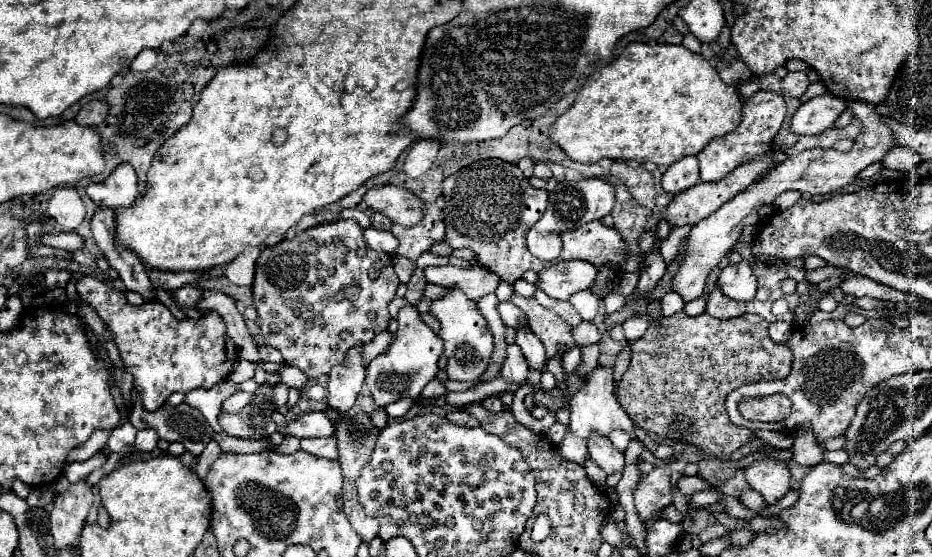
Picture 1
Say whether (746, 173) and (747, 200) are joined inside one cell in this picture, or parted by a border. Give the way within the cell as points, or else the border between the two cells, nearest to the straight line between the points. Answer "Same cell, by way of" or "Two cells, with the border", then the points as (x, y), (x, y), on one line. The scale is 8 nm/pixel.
Two cells, with the border (711, 215), (715, 210), (718, 210), (723, 204), (726, 204), (731, 198), (734, 198), (739, 192), (745, 190), (747, 186), (750, 186), (755, 181)

